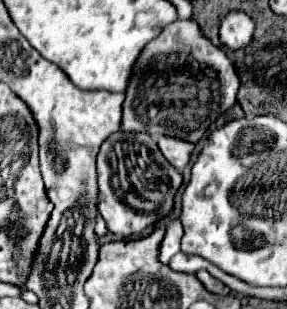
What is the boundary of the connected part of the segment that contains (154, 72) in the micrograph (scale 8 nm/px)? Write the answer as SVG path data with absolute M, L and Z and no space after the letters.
M177 20L141 52L127 88L121 128L199 142L207 128L237 102L237 90L239 76L227 54L201 32L195 20Z

